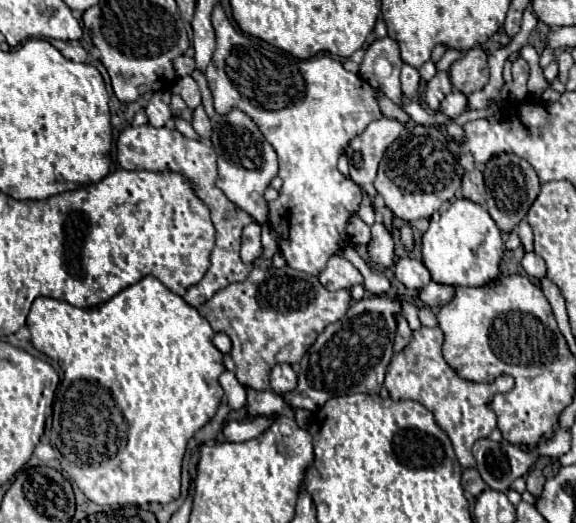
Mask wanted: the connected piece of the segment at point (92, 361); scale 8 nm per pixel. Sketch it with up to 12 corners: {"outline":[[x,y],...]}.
{"outline":[[156,277],[38,297],[64,473],[96,505],[180,497],[214,331]]}

